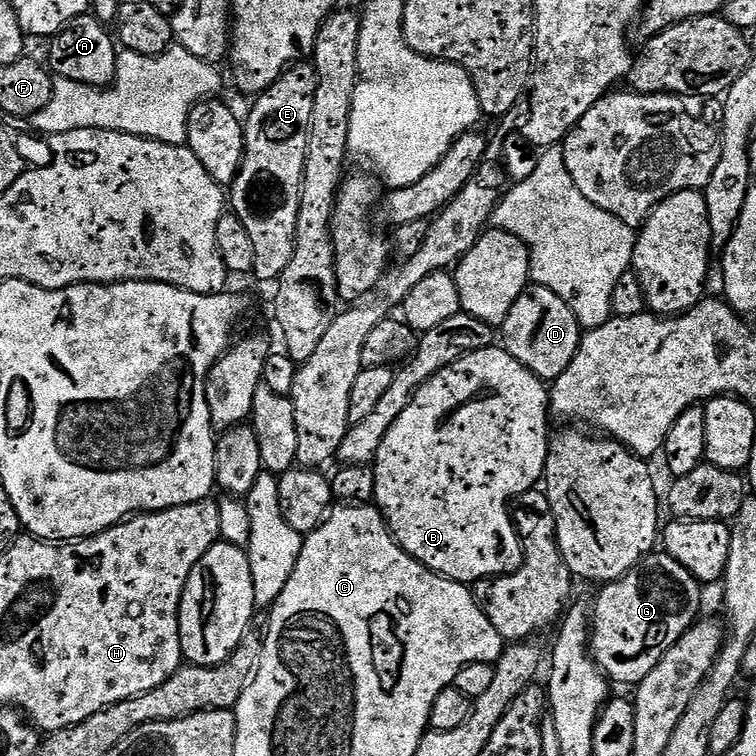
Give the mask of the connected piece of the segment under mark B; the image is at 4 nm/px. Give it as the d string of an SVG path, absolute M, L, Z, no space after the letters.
M503 346L483 348L477 352L467 352L464 356L446 366L434 378L426 381L422 387L412 394L412 400L398 414L398 422L386 430L386 438L382 438L382 446L378 446L378 454L374 461L376 474L376 498L375 507L380 509L384 520L388 524L388 531L403 548L408 551L419 564L424 564L432 572L439 576L445 576L447 580L457 580L460 584L475 585L482 580L492 580L497 576L509 576L517 572L524 562L524 546L520 535L516 533L512 525L510 515L510 502L524 492L533 491L544 479L544 467L548 457L548 416L550 417L550 392L545 381L539 380L518 358L509 354Z

